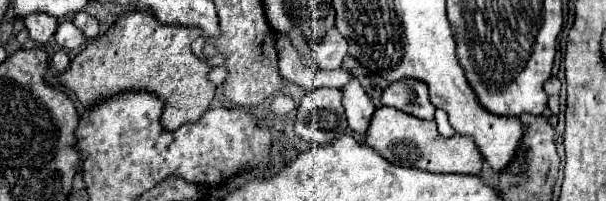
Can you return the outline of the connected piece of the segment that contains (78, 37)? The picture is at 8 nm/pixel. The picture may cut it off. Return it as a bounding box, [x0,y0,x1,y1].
[55,22,87,50]

